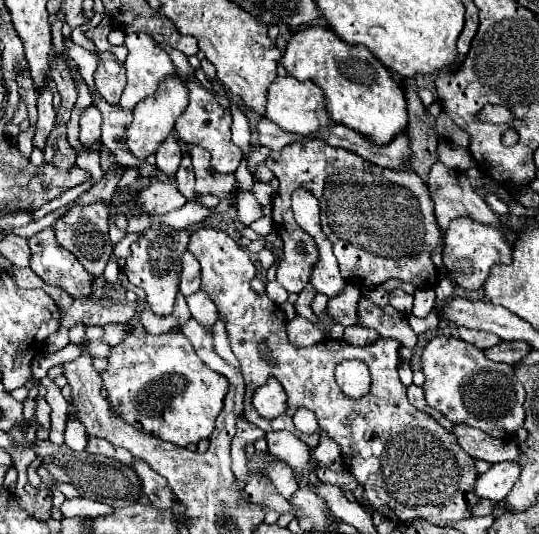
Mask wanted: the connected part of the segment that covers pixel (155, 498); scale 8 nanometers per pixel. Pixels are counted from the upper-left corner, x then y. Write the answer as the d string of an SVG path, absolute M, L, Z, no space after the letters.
M134 459L134 471L142 477L144 493L150 499L150 503L156 509L170 509L172 501L174 501L174 493L166 485L164 477L158 475L158 473L154 473L154 469L150 469L142 459Z

